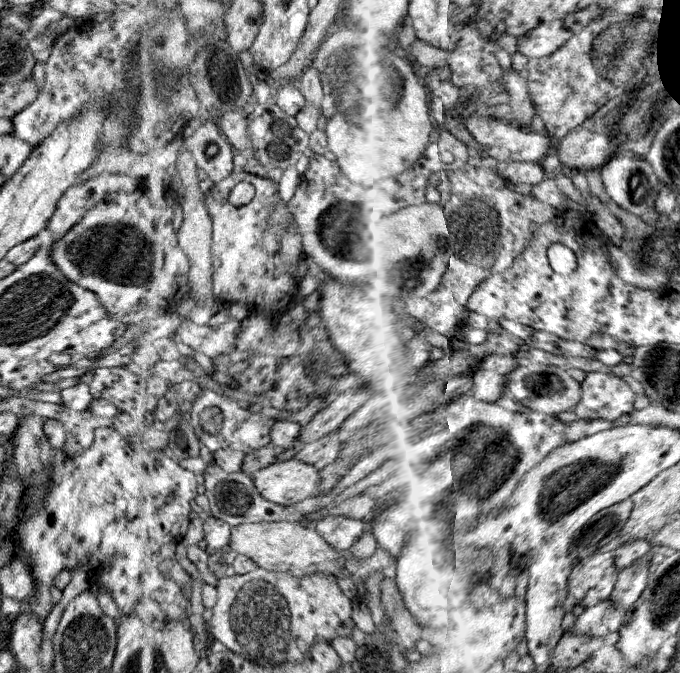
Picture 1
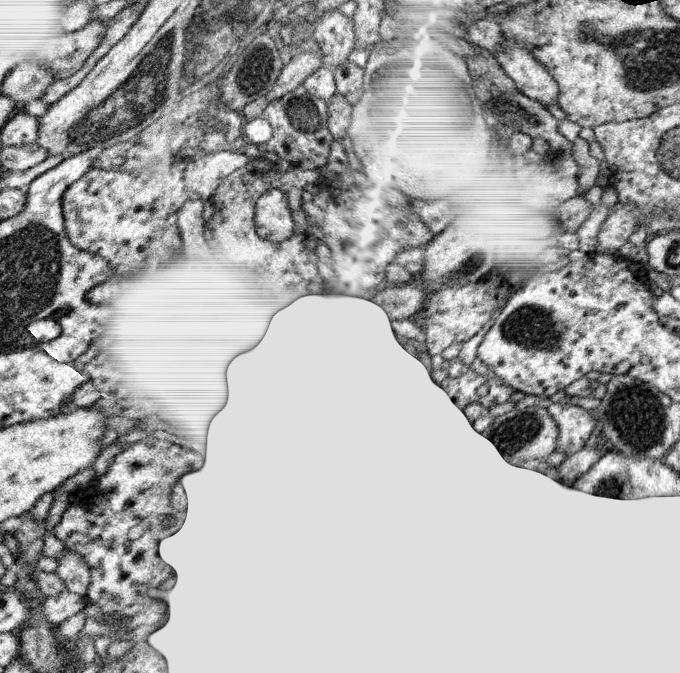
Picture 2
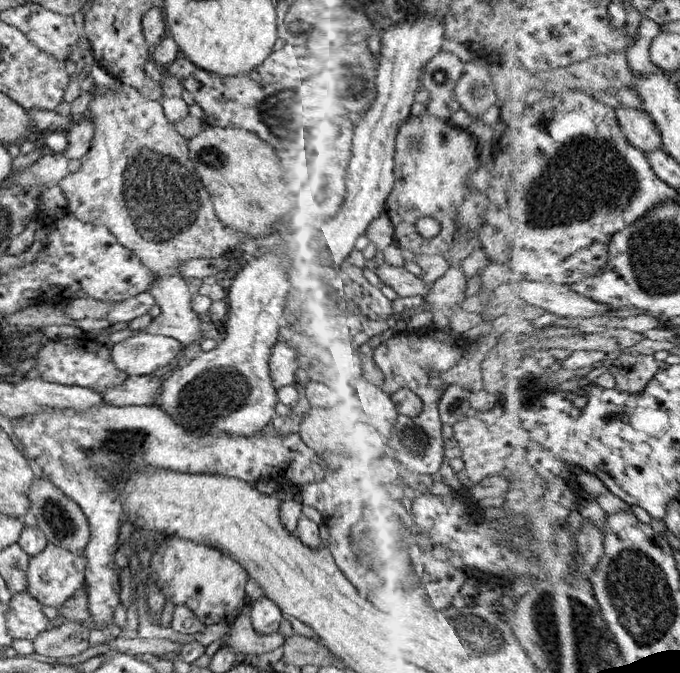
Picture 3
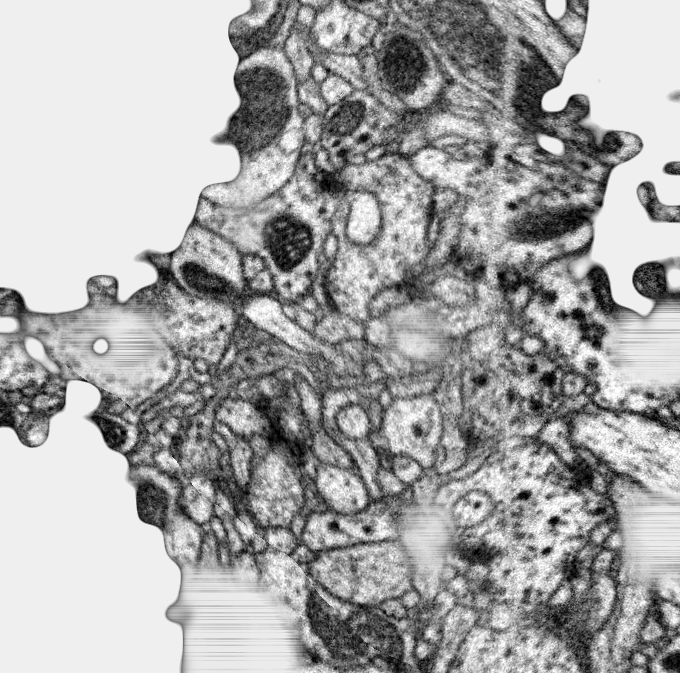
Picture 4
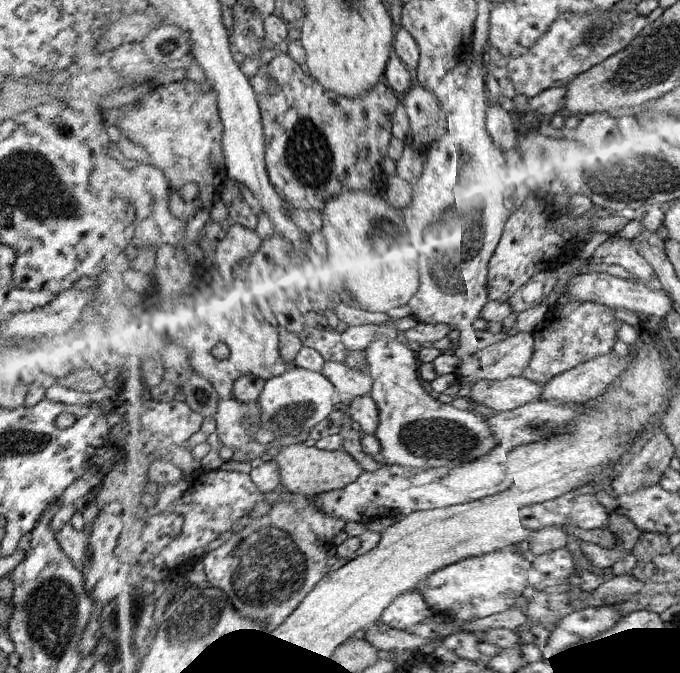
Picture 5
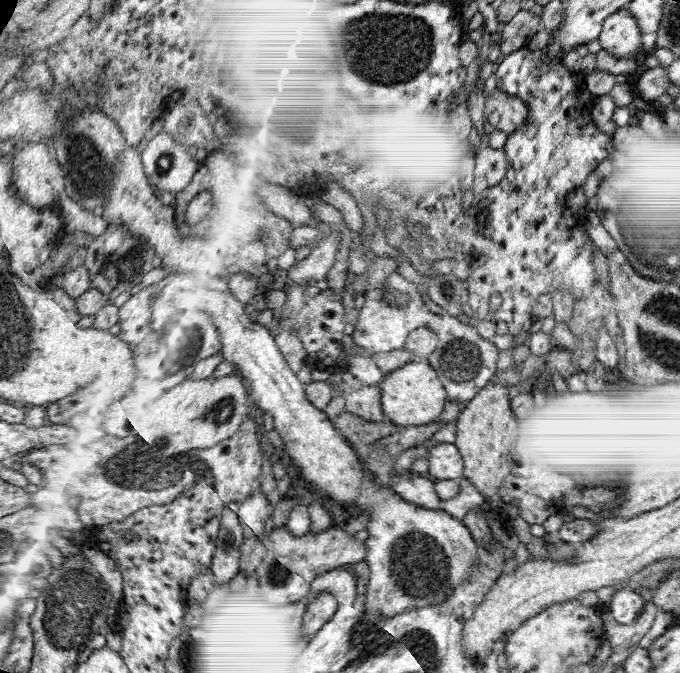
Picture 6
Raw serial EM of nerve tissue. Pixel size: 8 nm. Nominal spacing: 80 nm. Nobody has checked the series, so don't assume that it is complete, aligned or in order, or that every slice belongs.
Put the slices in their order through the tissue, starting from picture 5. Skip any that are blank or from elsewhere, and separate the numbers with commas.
5, 3, 6, 1, 4, 2

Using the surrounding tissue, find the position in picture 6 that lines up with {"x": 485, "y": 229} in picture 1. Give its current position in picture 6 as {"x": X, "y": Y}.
{"x": 141, "y": 472}

